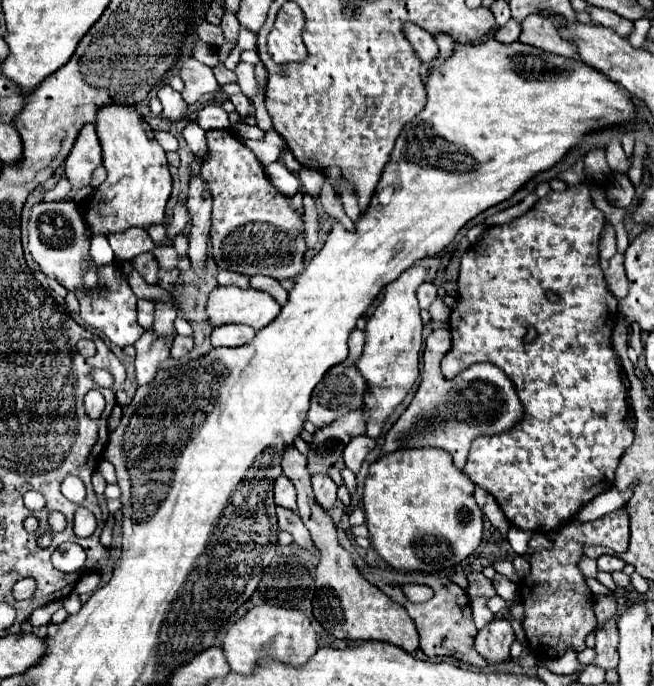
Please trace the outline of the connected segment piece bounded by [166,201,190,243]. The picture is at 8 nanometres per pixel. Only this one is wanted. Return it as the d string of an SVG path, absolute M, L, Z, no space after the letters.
M178 201L178 203L176 203L176 207L174 207L172 221L170 221L170 225L166 227L166 229L168 229L170 243L172 243L172 239L174 239L174 235L176 235L176 233L180 233L180 231L184 231L184 229L186 229L186 225L188 225L188 223L190 223L190 211L188 211L188 207L186 207L186 201Z

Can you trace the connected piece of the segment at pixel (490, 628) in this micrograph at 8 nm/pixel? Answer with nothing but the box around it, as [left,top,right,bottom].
[476,617,514,663]

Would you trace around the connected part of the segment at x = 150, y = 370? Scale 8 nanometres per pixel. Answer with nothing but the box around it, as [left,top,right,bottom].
[134,333,170,387]

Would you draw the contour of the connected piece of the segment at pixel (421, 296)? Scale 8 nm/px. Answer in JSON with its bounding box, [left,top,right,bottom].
[418,283,438,309]

